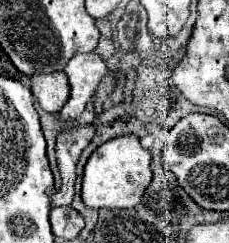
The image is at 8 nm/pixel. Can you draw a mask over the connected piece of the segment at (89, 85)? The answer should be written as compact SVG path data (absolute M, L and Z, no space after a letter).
M96 52L76 54L66 64L64 72L66 72L68 82L70 82L70 98L60 110L60 116L64 120L76 120L84 112L86 102L96 92L96 88L104 76L110 74L114 80L118 78L118 74L108 70L104 60Z

